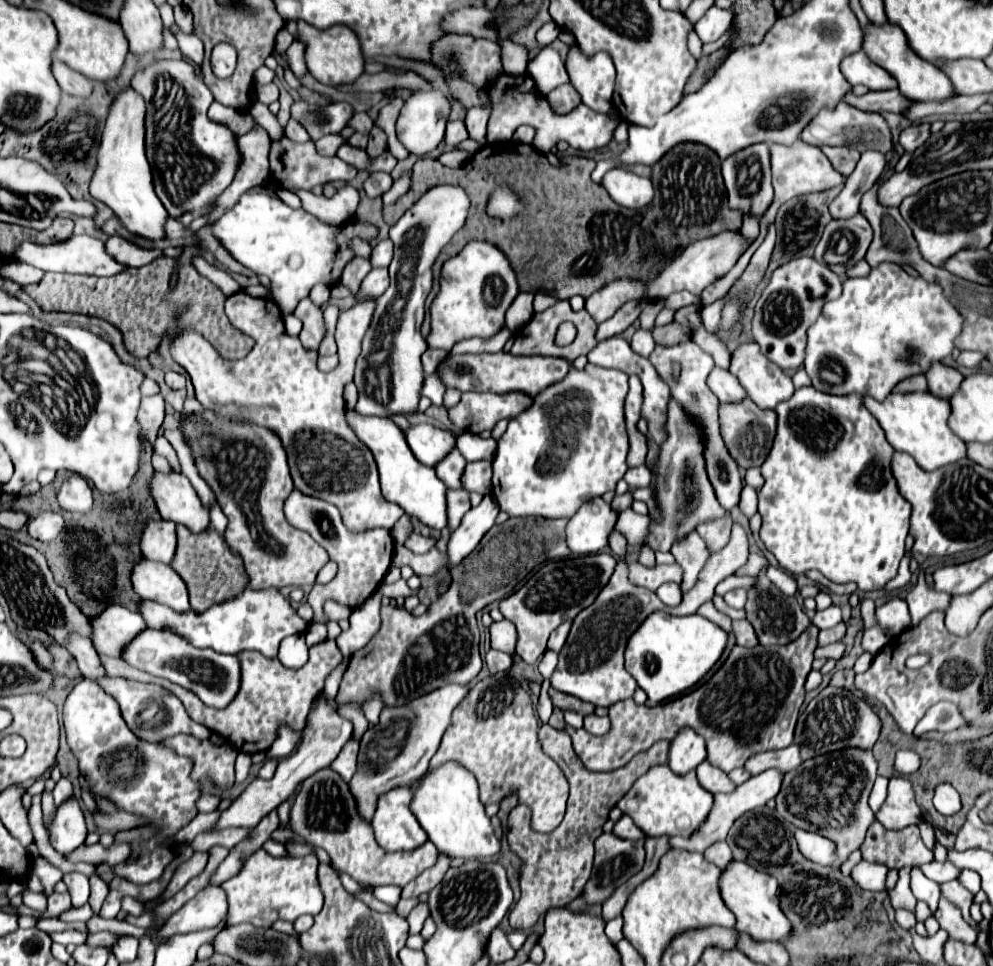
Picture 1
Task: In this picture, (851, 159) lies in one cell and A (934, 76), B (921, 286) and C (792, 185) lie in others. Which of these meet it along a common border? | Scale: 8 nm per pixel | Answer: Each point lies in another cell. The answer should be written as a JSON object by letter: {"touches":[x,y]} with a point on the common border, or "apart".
{"A":"apart","B":"apart","C":{"touches":[831,164]}}

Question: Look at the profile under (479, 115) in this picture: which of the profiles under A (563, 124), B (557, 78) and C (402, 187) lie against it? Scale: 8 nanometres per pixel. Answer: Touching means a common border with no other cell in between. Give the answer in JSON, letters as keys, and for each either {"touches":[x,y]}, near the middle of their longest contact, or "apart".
{"A":{"touches":[488,123]},"B":"apart","C":"apart"}

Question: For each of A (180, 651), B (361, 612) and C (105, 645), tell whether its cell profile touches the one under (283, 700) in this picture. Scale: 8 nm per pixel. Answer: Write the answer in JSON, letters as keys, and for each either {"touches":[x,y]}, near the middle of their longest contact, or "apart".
{"A":{"touches":[188,688]},"B":{"touches":[339,648]},"C":{"touches":[110,656]}}

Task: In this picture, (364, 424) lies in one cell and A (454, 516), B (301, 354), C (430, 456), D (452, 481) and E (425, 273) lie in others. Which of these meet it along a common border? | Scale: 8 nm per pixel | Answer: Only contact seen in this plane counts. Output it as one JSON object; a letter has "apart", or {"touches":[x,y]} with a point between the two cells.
{"A":{"touches":[446,506]},"B":{"touches":[375,462]},"C":{"touches":[413,453]},"D":{"touches":[441,479]},"E":{"touches":[370,415]}}

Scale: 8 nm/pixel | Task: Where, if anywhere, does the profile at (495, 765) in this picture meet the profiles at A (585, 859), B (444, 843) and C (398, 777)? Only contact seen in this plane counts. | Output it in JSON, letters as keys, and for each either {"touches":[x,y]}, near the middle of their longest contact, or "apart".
{"A":{"touches":[565,778]},"B":{"touches":[469,772]},"C":{"touches":[447,727]}}

